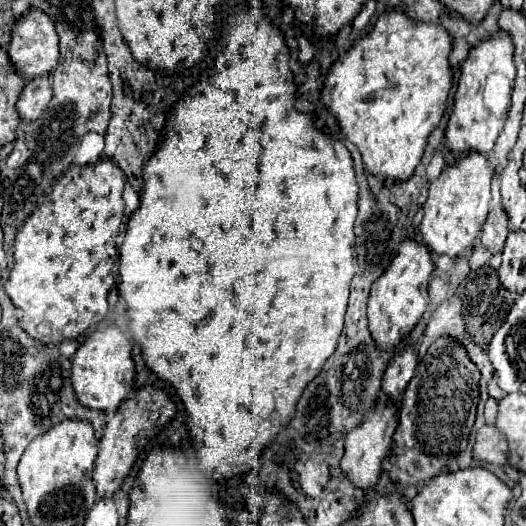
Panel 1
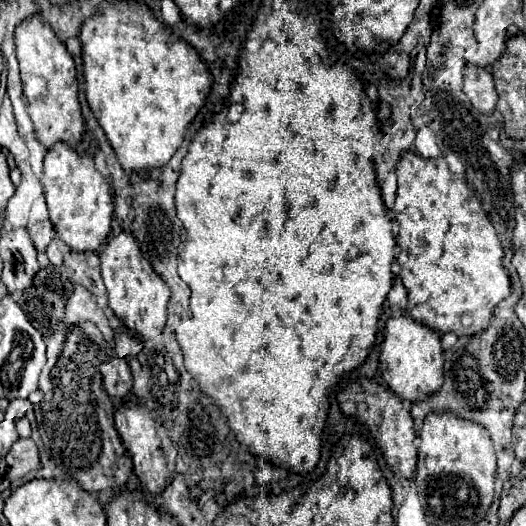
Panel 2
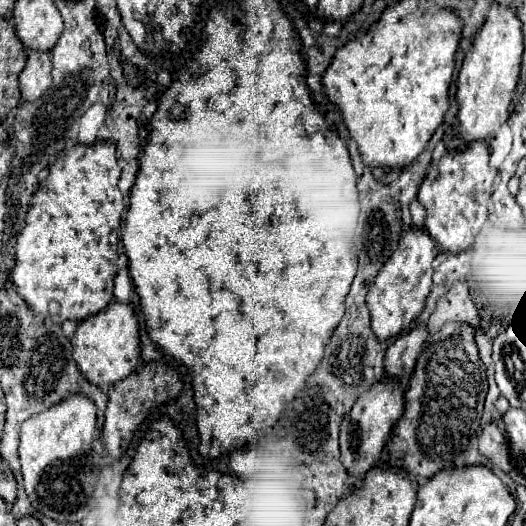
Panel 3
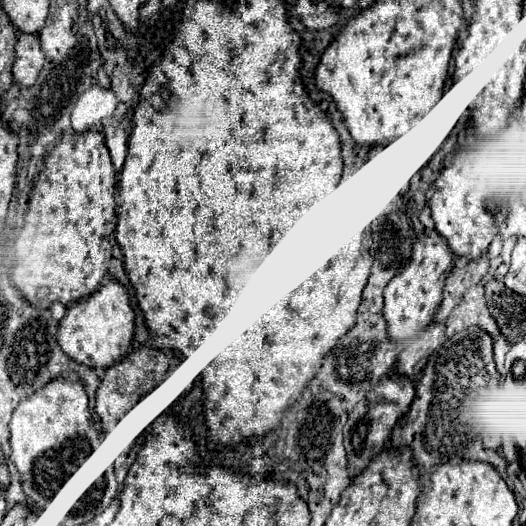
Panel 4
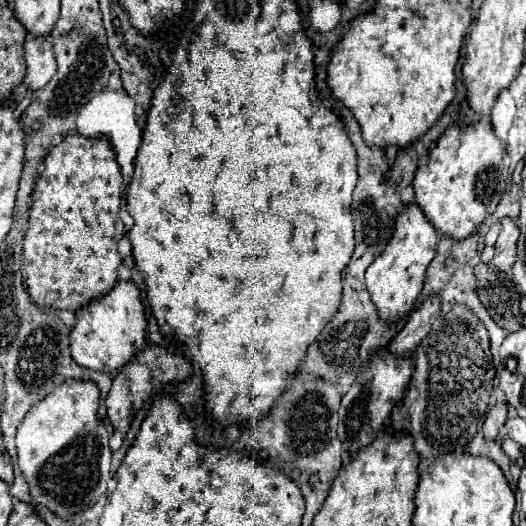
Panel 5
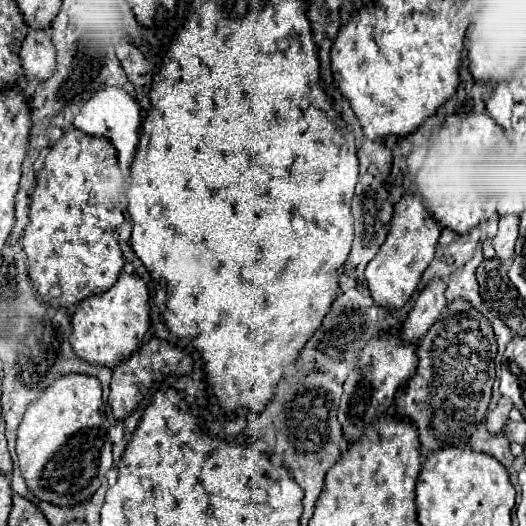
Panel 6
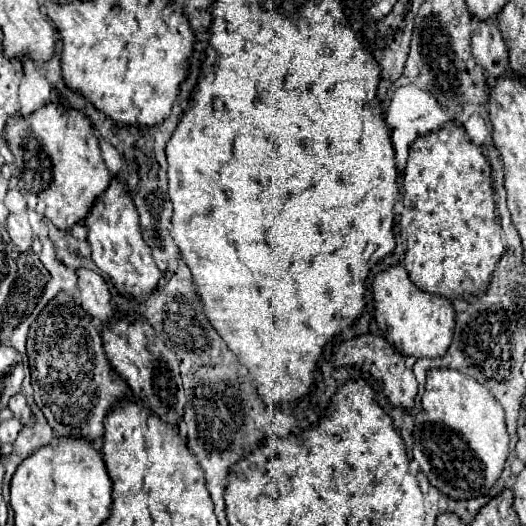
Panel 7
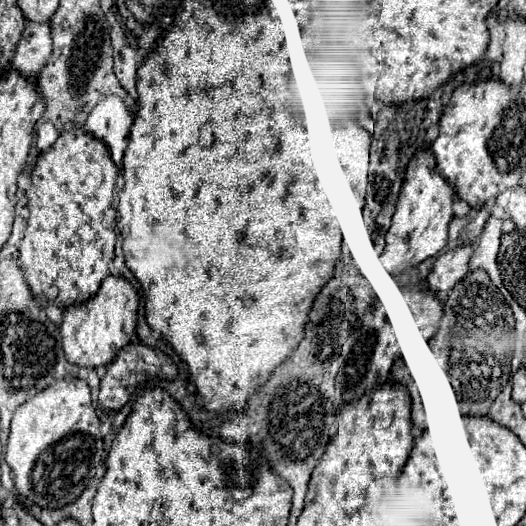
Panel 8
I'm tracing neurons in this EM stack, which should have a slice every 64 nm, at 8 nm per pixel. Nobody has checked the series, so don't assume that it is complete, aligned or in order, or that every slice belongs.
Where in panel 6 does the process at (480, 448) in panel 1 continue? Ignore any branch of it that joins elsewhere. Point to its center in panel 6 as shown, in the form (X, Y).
(499, 416)

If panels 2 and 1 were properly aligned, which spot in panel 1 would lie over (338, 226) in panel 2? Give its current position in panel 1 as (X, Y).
(178, 227)

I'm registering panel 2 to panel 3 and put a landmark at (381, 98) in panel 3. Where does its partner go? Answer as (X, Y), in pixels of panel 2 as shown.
(153, 91)

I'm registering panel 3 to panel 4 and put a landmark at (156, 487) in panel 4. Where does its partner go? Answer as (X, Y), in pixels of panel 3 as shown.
(150, 481)

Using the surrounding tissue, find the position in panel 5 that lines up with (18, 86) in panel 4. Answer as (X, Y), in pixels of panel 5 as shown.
(26, 94)

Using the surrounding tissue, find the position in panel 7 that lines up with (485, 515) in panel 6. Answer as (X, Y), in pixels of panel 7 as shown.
(40, 515)

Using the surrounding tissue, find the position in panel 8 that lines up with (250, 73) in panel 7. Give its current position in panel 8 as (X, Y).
(267, 86)

